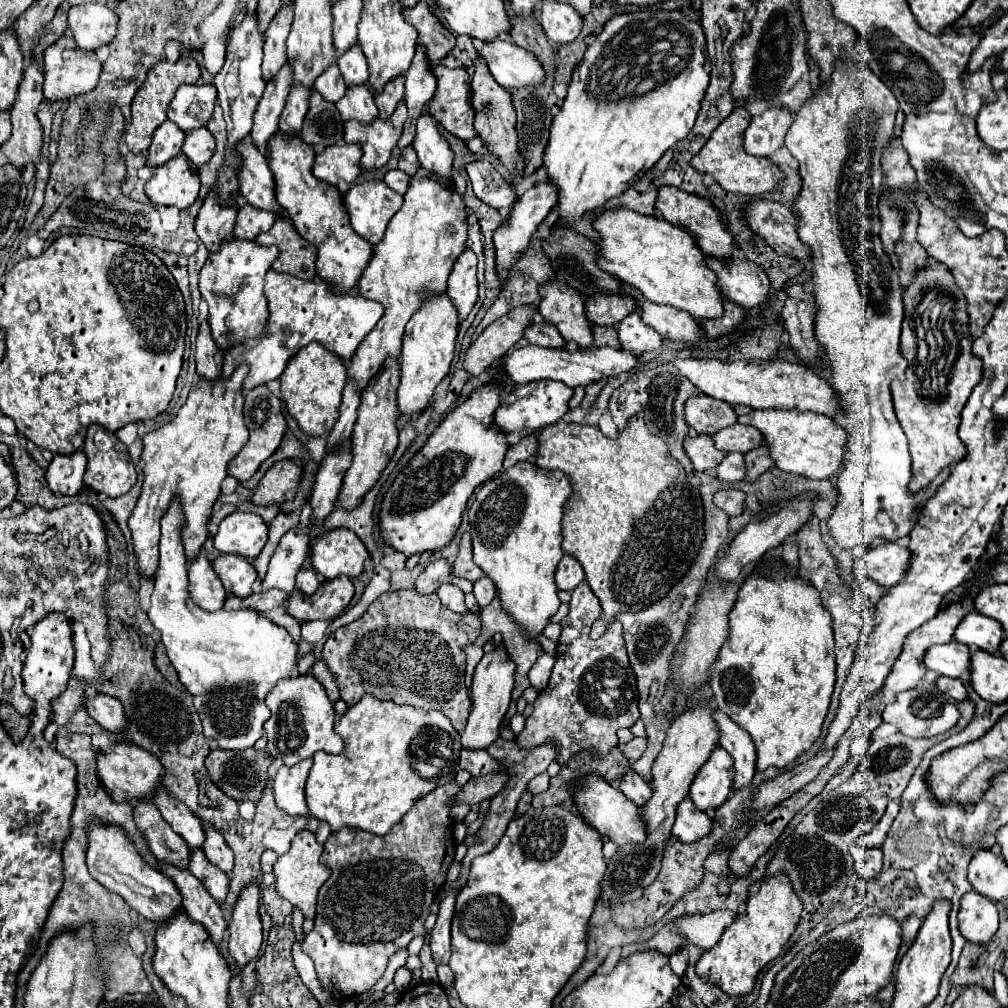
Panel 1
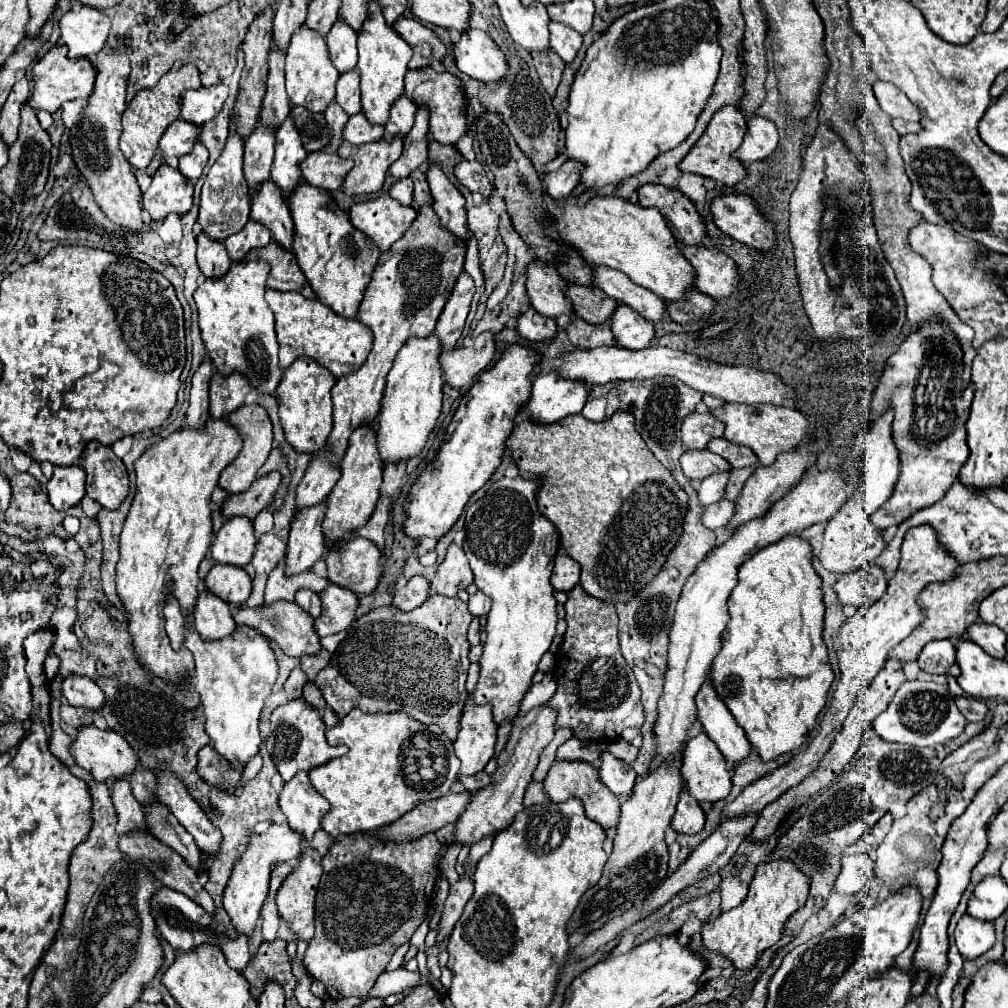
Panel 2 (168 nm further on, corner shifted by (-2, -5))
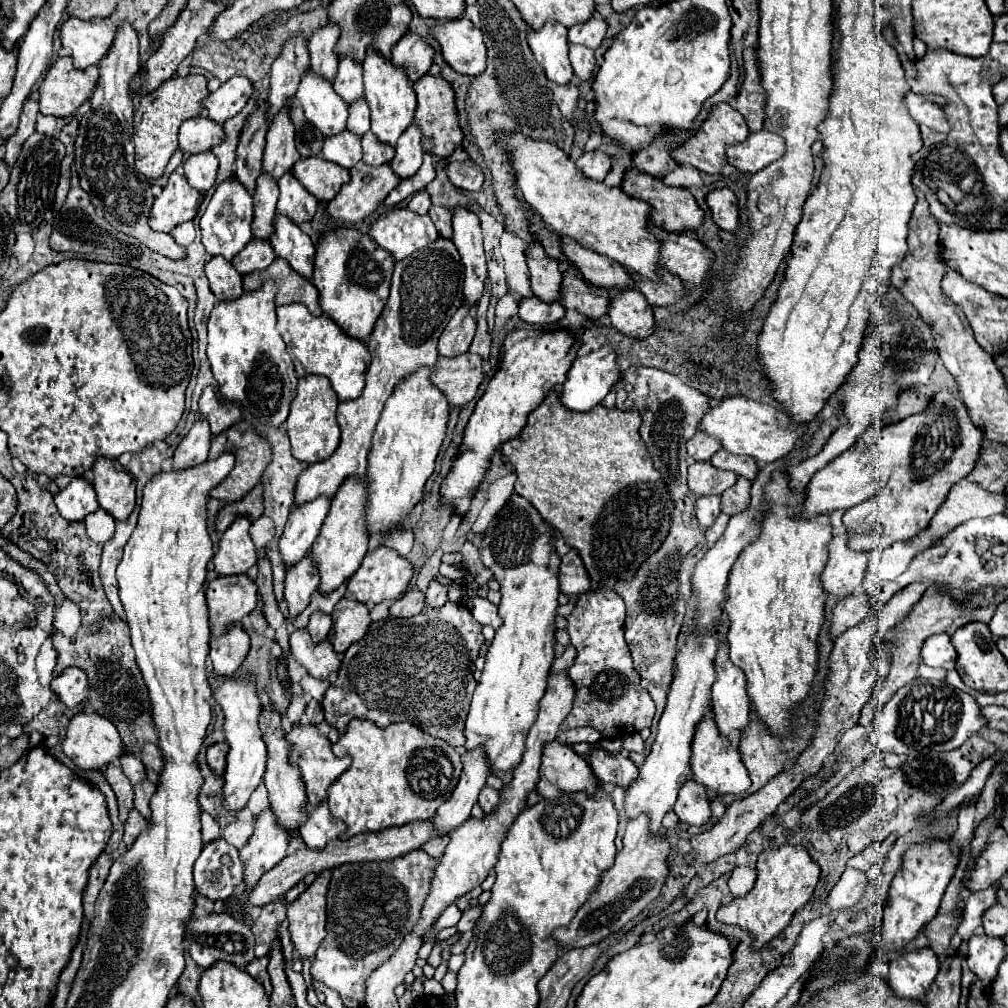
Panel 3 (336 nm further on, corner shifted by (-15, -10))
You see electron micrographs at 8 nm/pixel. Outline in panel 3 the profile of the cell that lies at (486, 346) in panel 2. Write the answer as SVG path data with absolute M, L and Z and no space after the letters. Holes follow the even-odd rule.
M471 352L455 358L439 358L429 380L445 394L451 406L465 406L483 382L481 358Z

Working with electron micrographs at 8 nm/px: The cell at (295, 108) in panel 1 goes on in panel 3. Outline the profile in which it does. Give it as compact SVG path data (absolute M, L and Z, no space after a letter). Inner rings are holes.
M287 172L279 180L279 190L281 190L281 196L277 202L277 212L287 216L297 226L301 226L303 222L311 222L317 210L317 198L307 194L307 190L299 186L297 178L291 172Z

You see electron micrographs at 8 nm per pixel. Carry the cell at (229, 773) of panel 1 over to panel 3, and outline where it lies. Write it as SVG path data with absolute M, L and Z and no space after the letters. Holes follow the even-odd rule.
M215 742L207 748L207 764L217 776L225 774L225 752L227 750L229 750L227 742Z

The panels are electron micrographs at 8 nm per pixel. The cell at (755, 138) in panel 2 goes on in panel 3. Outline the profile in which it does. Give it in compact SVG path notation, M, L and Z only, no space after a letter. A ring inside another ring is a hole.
M759 130L747 136L739 144L731 144L725 150L727 162L743 174L755 174L783 156L783 138L773 132Z

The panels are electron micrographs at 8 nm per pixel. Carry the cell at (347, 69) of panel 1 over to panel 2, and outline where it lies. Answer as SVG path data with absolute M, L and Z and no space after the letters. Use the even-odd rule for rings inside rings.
M352 69L350 73L342 73L336 81L336 101L348 115L360 111L360 81L356 69Z

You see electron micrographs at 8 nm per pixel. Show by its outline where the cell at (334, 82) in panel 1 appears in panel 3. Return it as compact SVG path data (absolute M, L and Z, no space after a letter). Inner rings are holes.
M347 130L331 136L323 144L323 156L325 160L351 170L361 160L361 138Z

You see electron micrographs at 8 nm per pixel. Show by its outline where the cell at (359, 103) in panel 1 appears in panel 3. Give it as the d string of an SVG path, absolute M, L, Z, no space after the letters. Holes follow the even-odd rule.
M369 132L361 138L363 144L363 162L369 166L381 166L385 162L391 162L395 150L387 144L381 144L379 140L375 140L375 136Z

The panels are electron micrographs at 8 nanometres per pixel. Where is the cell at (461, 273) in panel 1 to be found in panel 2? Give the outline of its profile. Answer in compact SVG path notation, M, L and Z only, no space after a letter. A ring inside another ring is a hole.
M464 271L458 277L456 287L454 287L438 323L436 323L436 333L438 333L444 349L452 349L456 345L458 337L462 335L474 293L476 293L474 279Z

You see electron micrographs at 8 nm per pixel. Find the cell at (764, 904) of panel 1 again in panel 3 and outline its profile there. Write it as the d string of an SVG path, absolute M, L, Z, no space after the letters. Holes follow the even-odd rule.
M779 846L767 848L757 858L757 880L753 890L741 898L733 898L729 904L723 904L717 910L717 920L741 926L755 936L755 948L765 946L775 938L793 918L793 914L807 904L815 884L819 882L821 868L811 860L809 852L803 846Z

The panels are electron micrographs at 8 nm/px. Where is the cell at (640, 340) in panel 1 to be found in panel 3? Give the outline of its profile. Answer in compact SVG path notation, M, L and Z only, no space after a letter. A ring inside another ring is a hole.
M623 288L623 290L609 290L611 302L609 302L609 318L611 324L633 338L645 338L655 330L653 310L643 298L643 294L635 288Z

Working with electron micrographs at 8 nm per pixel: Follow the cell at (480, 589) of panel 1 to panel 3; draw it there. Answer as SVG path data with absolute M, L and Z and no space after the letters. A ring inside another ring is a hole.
M473 598L473 600L469 600L469 610L471 610L473 618L475 618L479 624L489 624L489 626L493 626L495 630L503 624L501 616L497 614L497 606L491 604L489 600Z

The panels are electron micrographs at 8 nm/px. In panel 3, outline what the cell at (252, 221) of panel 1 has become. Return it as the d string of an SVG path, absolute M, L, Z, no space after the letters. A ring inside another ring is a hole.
M253 238L233 260L233 268L245 276L251 272L259 272L263 268L267 268L271 262L275 260L275 252L271 248L271 244L267 240L257 240Z

